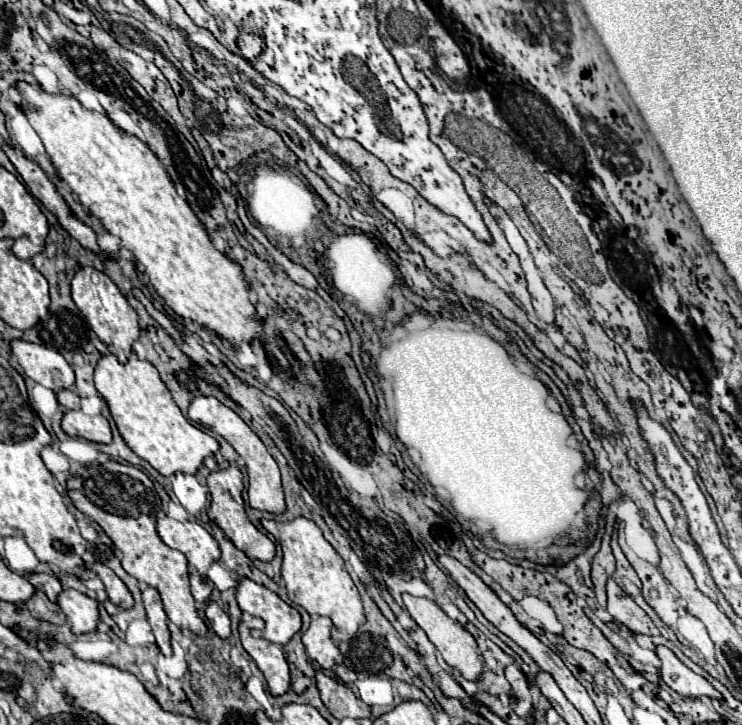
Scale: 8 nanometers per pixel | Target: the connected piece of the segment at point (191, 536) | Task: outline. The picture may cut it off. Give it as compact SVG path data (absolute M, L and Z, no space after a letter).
M158 514L158 524L156 524L156 528L158 528L158 536L164 540L166 546L170 546L170 548L174 548L174 550L180 550L180 552L188 558L188 562L190 562L188 570L190 570L192 596L194 596L198 602L208 602L214 584L208 580L206 572L208 572L210 564L220 558L220 546L218 546L218 542L212 538L210 532L206 532L206 530L204 530L198 522L194 522L194 520L178 522L178 520L174 520L174 518L168 518L166 514Z

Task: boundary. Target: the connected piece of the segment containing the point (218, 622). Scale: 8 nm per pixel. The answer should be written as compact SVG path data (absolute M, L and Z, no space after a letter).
M208 602L208 606L206 606L206 618L208 618L212 630L214 630L220 638L228 638L228 636L230 636L230 618L228 618L228 614L222 610L220 604Z

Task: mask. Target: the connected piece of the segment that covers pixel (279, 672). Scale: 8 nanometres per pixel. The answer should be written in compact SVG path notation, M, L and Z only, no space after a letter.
M244 614L242 622L240 622L242 646L250 654L250 658L256 662L260 672L264 674L272 696L282 696L290 690L290 684L292 684L288 660L284 656L284 650L280 646L268 642L262 636L262 630L256 628L256 624L264 624L264 622L260 618Z

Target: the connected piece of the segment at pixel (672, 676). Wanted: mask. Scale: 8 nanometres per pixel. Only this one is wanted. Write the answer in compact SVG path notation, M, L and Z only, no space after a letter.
M656 646L656 656L660 658L662 666L660 666L660 676L662 680L676 690L682 696L690 696L690 698L698 698L698 696L710 696L710 698L720 698L722 694L702 676L698 676L696 672L692 672L688 666L684 666L676 654L666 648L666 646Z

